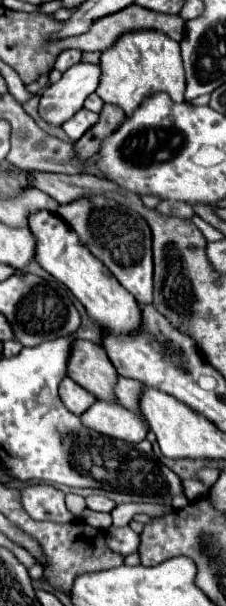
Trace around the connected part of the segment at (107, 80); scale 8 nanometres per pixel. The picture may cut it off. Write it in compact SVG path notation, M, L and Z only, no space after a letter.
M152 29L122 33L112 47L100 53L98 65L102 75L100 75L100 85L96 93L102 97L104 103L114 103L122 107L126 115L130 115L146 95L156 91L168 93L174 101L184 101L186 77L182 69L180 47L166 33L152 31Z

